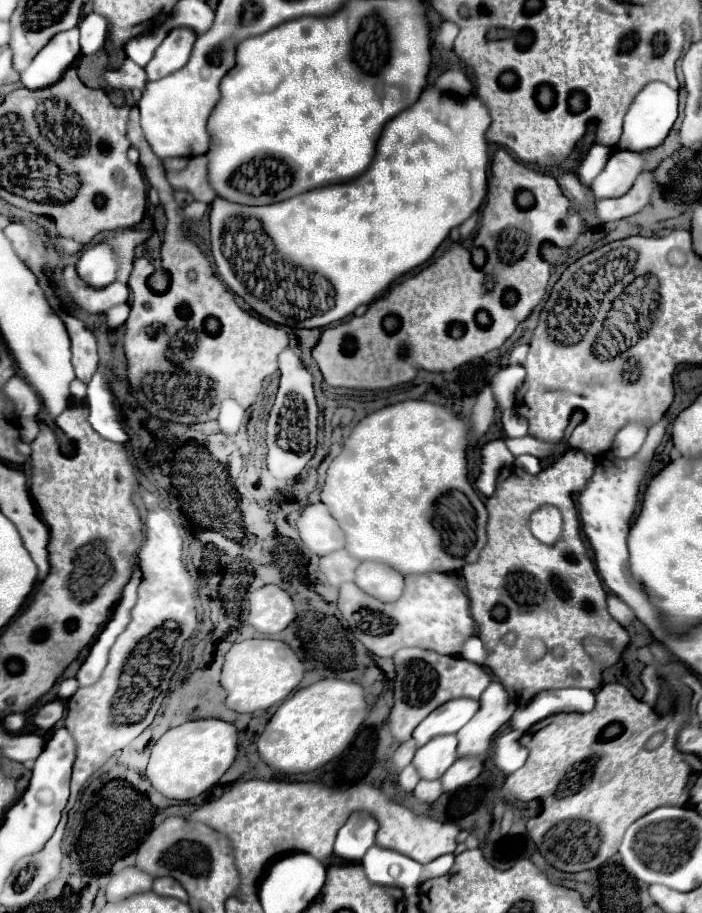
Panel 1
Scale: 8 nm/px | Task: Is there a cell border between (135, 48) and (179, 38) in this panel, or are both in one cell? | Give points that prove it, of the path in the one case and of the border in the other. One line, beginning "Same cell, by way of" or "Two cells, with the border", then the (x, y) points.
Two cells, with the border (145, 68), (148, 66), (148, 63), (153, 59), (156, 49), (160, 47), (166, 35)

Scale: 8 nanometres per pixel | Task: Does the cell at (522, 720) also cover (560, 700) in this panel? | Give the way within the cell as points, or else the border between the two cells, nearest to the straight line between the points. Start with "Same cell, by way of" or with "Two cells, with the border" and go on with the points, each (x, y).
Same cell, by way of (542, 706)

